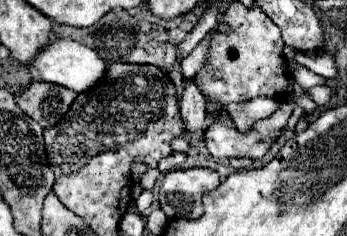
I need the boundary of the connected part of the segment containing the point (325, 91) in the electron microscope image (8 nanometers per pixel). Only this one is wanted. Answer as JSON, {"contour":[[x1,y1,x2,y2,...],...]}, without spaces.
{"contour":[[315,86,313,90,309,90,309,94,313,96,313,100,319,106,327,106,329,100,331,100,331,88,329,86]]}

